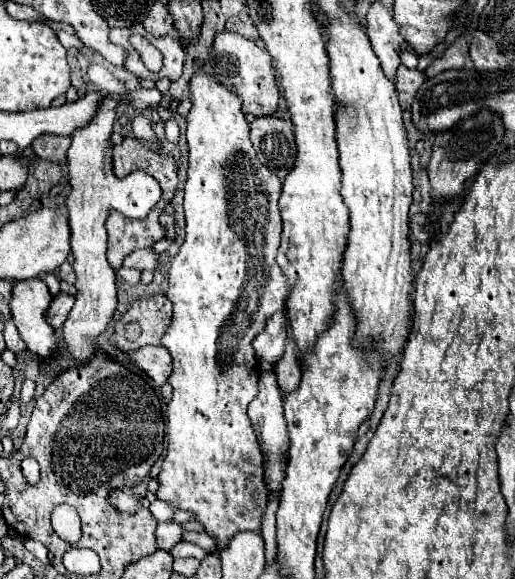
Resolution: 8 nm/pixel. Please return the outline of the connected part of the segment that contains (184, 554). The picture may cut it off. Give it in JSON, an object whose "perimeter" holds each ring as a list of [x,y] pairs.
{"perimeter":[[[180,541],[176,547],[172,547],[172,557],[174,559],[192,557],[201,561],[207,555],[208,553],[200,546],[185,541]]]}

